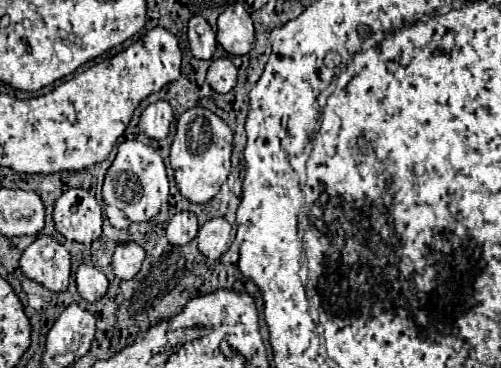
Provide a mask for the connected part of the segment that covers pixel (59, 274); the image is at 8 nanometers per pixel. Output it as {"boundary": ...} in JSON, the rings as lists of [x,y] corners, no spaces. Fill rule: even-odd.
{"boundary":[[[38,236],[20,258],[22,272],[52,292],[62,292],[70,282],[70,252],[52,236]],[[44,252],[52,252],[50,258]]]}

